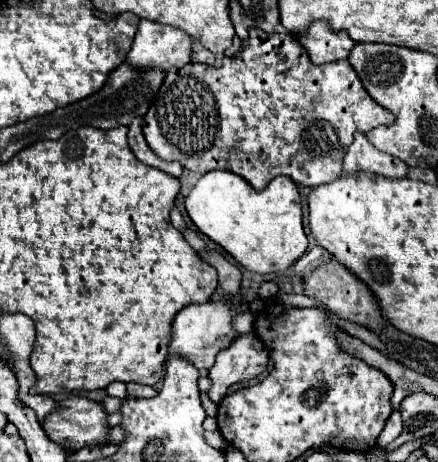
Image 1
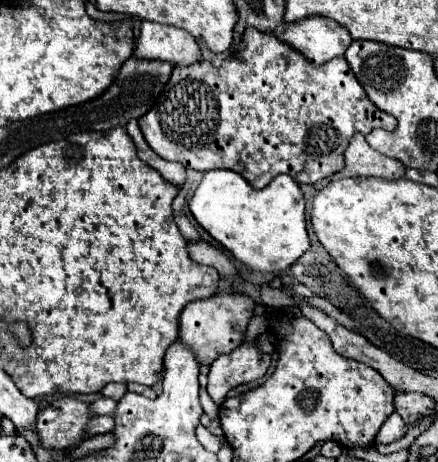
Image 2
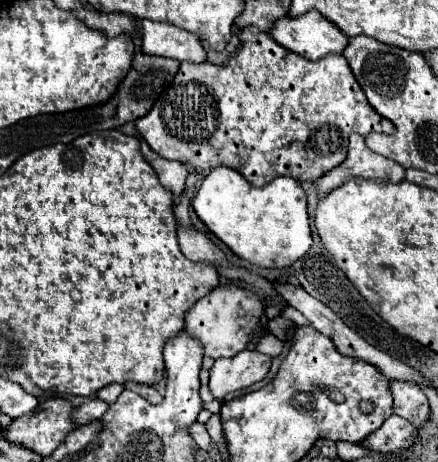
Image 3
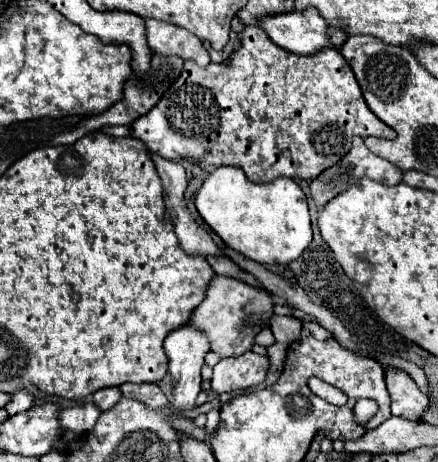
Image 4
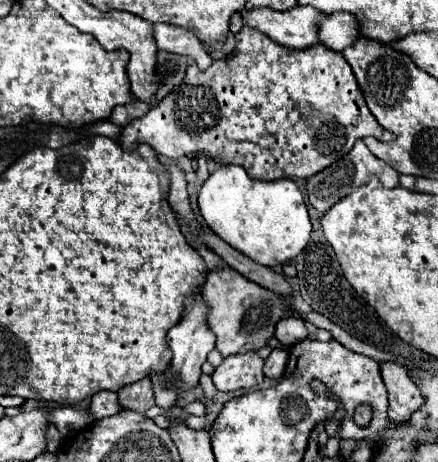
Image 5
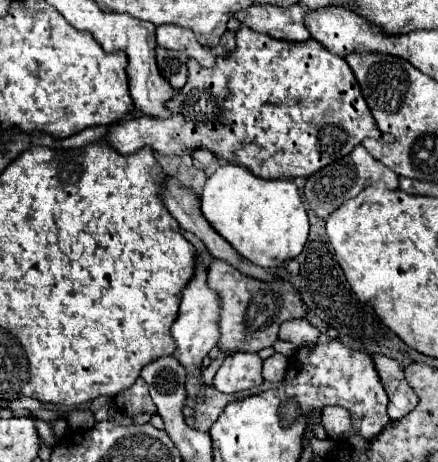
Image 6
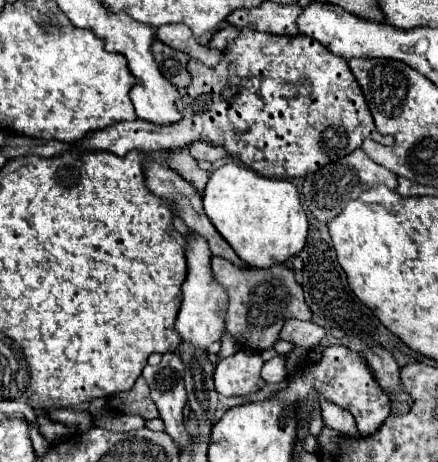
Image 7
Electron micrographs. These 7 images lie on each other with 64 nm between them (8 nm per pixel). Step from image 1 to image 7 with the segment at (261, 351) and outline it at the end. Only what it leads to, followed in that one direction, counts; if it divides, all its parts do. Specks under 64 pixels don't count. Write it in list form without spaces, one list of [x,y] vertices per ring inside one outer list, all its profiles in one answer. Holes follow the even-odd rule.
[[[240,348],[234,356],[222,358],[214,372],[216,392],[222,396],[248,396],[264,386],[260,376],[264,360],[260,352]]]

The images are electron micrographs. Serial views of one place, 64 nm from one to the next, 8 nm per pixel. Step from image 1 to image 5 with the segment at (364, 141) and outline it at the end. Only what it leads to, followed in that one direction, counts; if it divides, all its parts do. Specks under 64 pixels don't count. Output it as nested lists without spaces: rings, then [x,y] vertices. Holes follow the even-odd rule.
[[[358,140],[358,142],[354,144],[352,152],[348,152],[344,158],[336,160],[336,162],[330,164],[328,168],[324,168],[324,170],[320,170],[318,174],[314,174],[314,176],[308,178],[308,184],[306,184],[308,202],[312,204],[312,208],[316,208],[320,214],[324,214],[332,204],[336,204],[340,198],[352,194],[358,186],[366,184],[366,182],[368,182],[370,178],[374,178],[374,176],[376,176],[386,188],[398,186],[398,178],[400,178],[400,174],[398,174],[394,168],[390,168],[386,162],[382,162],[380,158],[376,158],[376,156],[366,148],[366,144],[364,144],[362,140]]]

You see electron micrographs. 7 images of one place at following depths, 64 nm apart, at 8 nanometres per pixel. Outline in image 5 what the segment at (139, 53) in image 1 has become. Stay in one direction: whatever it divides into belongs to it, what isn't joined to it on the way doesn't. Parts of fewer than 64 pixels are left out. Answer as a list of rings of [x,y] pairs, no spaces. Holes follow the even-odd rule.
[[[156,24],[154,38],[156,38],[158,48],[194,58],[202,70],[206,70],[212,64],[212,56],[204,50],[202,42],[186,28],[170,26],[170,24]]]

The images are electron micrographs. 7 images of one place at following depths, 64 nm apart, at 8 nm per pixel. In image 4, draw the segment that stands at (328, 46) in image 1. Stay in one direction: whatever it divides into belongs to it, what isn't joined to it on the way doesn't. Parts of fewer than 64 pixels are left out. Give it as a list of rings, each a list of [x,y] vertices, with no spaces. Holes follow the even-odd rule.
[[[316,8],[264,16],[260,18],[258,26],[268,34],[270,40],[274,40],[274,44],[294,54],[316,54],[318,50],[332,46],[326,32],[328,24],[320,12],[316,12]]]

